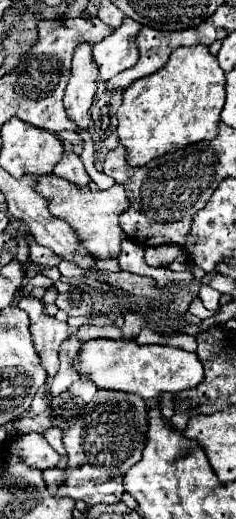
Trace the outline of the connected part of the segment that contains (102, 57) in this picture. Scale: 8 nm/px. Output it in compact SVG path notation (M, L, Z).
M125 17L119 29L115 29L105 41L93 47L93 59L99 69L97 83L109 81L113 75L133 67L139 61L139 49L135 43L135 37L139 31L141 31L141 25Z

